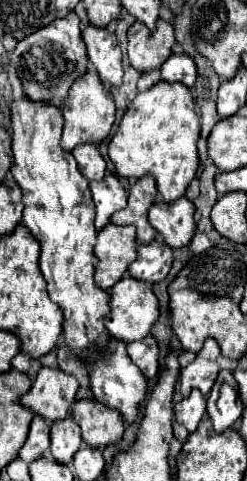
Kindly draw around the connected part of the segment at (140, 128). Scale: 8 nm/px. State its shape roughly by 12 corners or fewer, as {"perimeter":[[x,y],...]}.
{"perimeter":[[189,55],[131,101],[109,159],[151,175],[167,203],[199,167],[201,117]]}

